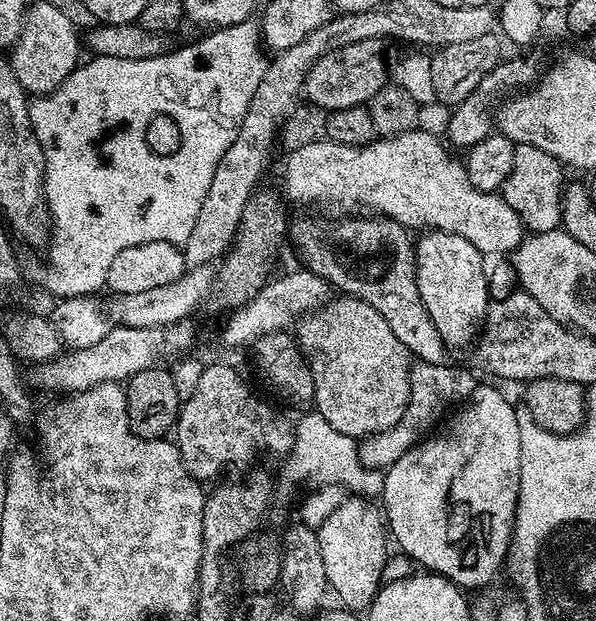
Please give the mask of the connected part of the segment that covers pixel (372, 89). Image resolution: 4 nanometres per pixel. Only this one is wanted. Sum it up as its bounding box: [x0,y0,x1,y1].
[303,38,386,112]

